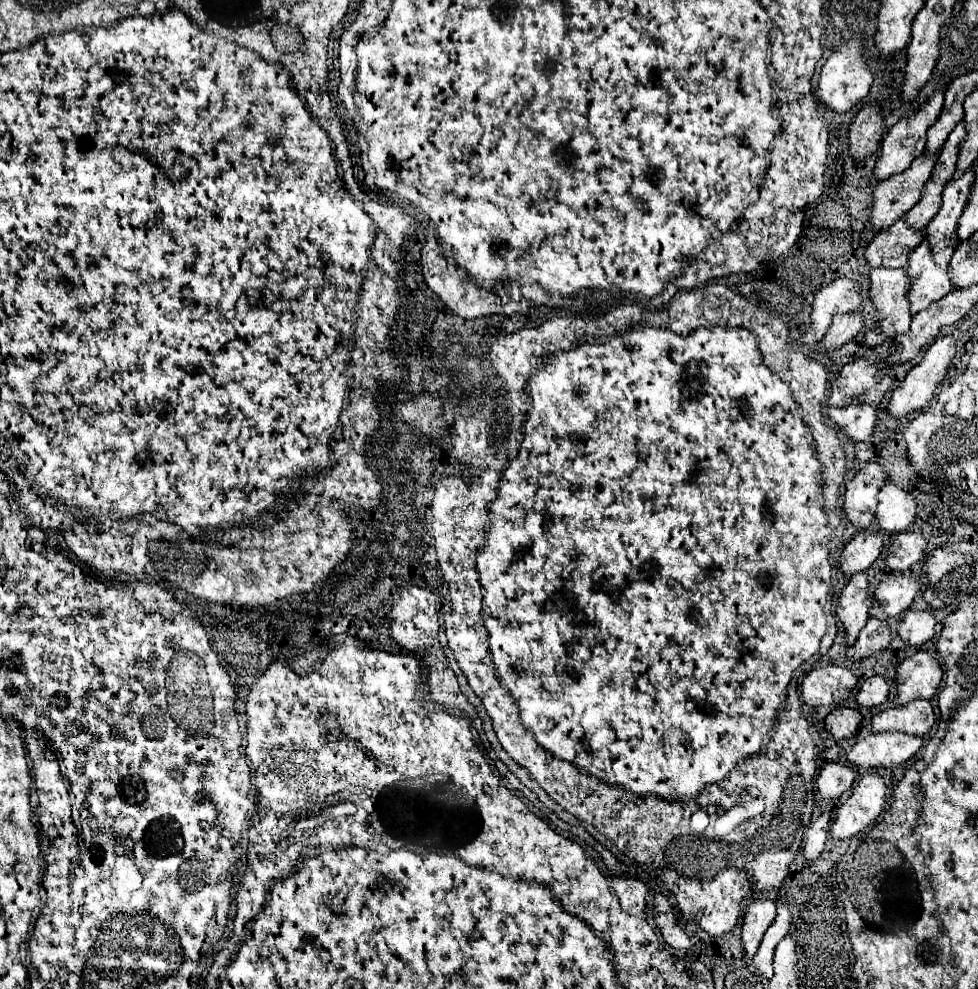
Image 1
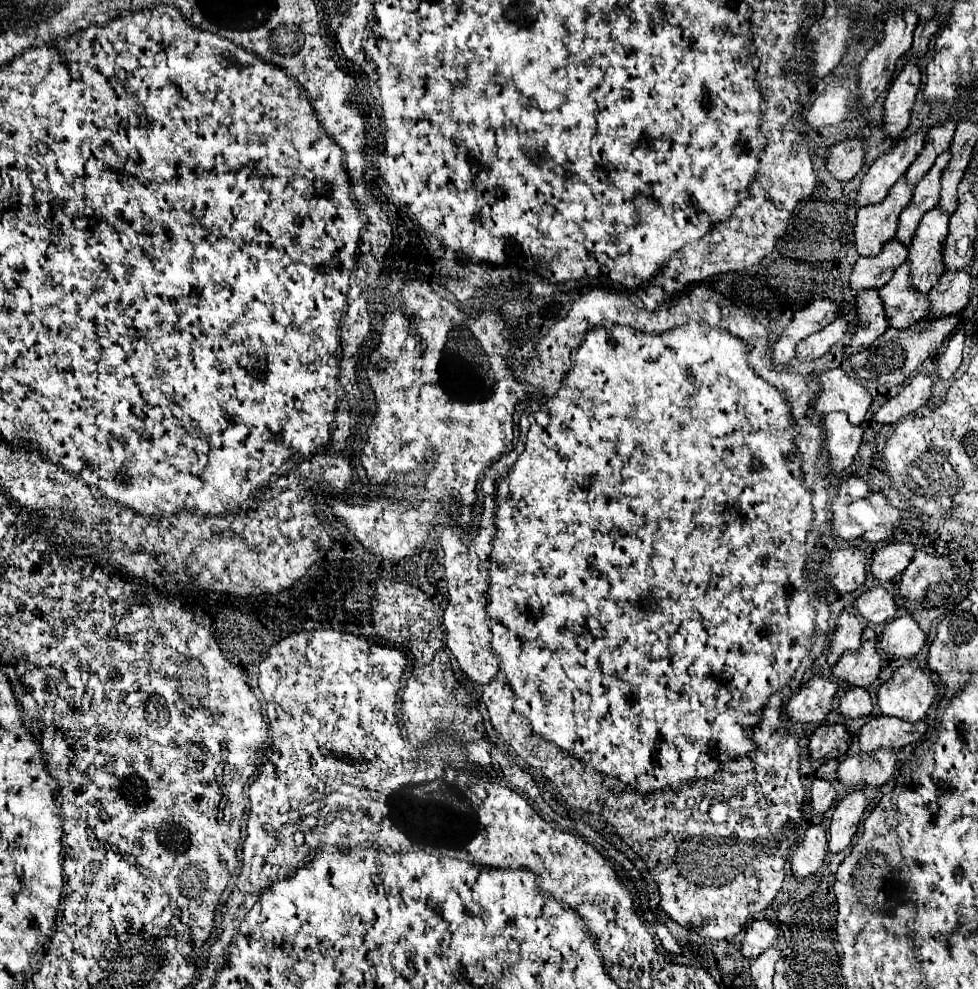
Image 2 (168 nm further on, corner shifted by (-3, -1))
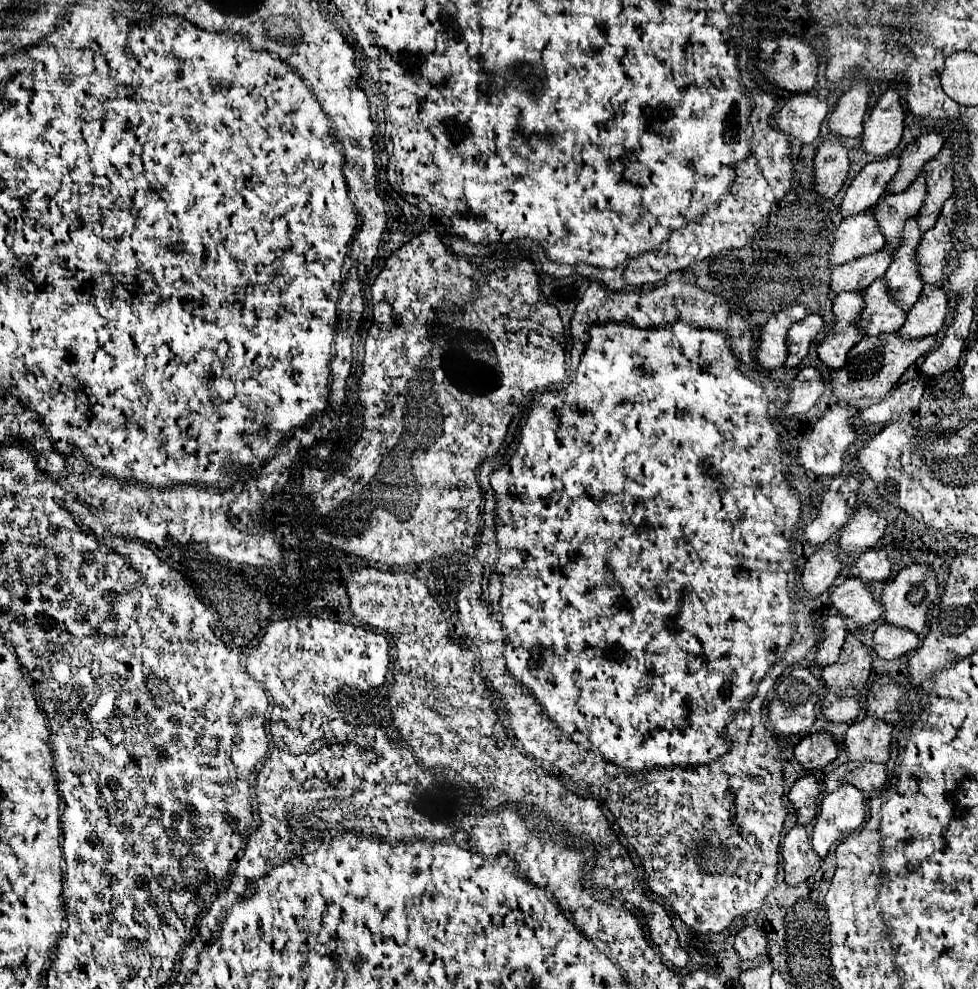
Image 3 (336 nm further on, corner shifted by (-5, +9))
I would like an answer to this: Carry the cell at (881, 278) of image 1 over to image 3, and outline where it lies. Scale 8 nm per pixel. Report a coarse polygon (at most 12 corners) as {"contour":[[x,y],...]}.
{"contour":[[863,292],[833,300],[833,328],[817,344],[837,370],[863,338],[857,324]]}

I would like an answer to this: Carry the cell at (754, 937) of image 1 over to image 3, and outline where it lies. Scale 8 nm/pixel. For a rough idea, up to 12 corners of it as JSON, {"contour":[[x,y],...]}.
{"contour":[[743,928],[735,938],[741,960],[765,954],[767,938],[761,928]]}

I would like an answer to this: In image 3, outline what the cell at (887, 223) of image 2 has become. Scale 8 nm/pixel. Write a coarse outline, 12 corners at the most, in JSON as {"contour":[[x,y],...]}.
{"contour":[[873,210],[845,218],[833,232],[829,264],[883,248]]}

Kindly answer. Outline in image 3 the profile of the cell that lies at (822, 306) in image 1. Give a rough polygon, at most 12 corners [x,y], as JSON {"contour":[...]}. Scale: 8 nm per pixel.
{"contour":[[795,304],[769,316],[755,360],[761,368],[783,366],[787,330],[811,310]]}

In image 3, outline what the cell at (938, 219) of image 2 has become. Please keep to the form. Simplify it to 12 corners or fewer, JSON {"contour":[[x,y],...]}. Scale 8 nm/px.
{"contour":[[909,218],[885,272],[905,314],[923,290],[915,248],[921,232]]}

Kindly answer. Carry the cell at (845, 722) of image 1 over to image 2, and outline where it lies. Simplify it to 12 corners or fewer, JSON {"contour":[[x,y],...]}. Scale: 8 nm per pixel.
{"contour":[[821,724],[811,740],[811,758],[839,758],[851,746],[843,724]]}

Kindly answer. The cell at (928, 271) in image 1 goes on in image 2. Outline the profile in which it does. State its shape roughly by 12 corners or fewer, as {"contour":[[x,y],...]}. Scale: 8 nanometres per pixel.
{"contour":[[909,262],[879,288],[889,326],[925,318],[927,296],[913,286]]}

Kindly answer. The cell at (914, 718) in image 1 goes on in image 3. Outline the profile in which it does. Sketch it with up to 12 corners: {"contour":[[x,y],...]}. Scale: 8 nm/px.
{"contour":[[869,716],[843,738],[847,758],[885,764],[891,724]]}

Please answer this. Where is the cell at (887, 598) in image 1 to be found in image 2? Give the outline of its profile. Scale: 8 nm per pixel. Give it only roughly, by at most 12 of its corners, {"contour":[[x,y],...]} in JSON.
{"contour":[[883,586],[863,592],[855,610],[873,624],[889,622],[899,610]]}

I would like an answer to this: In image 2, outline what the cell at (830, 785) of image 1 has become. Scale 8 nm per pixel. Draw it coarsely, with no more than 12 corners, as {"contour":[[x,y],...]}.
{"contour":[[817,778],[811,786],[811,806],[823,814],[835,802],[835,780]]}

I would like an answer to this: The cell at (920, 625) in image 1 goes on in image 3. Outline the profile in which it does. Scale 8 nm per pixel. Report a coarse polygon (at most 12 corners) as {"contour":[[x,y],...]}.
{"contour":[[881,624],[871,648],[895,660],[913,652],[919,638],[911,630]]}

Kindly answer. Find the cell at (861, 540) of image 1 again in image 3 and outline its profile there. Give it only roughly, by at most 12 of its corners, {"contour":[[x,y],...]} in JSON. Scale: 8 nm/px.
{"contour":[[817,550],[803,566],[807,598],[827,592],[841,564],[831,552]]}

